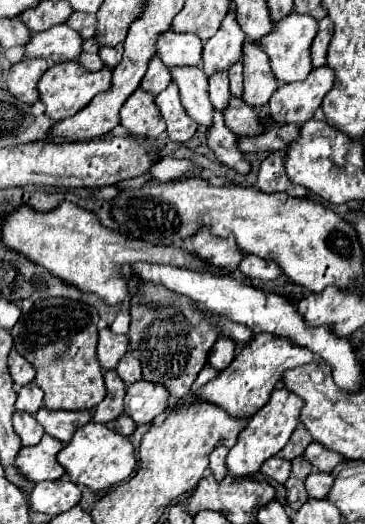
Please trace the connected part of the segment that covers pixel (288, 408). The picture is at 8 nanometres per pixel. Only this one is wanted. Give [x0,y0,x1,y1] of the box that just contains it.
[209,389,303,481]

